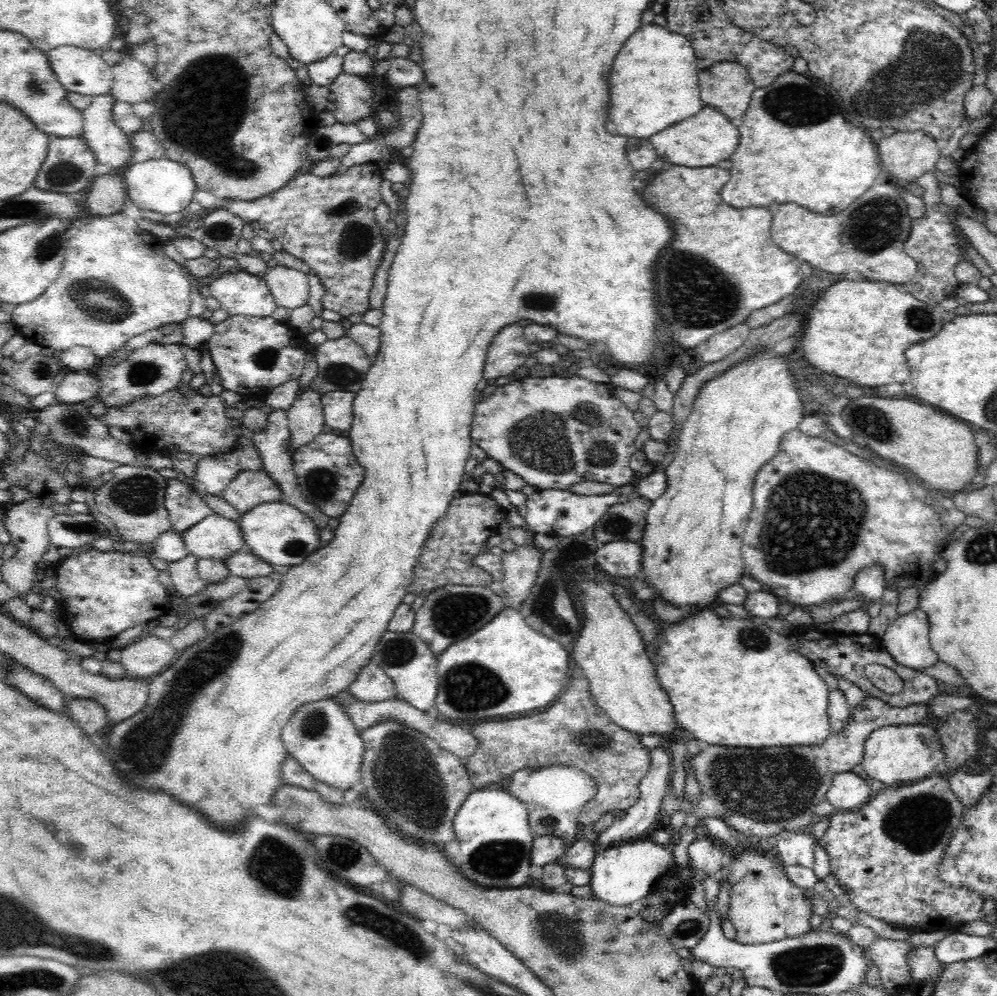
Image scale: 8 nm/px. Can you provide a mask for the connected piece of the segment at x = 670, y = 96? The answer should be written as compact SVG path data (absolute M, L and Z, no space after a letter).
M656 21L641 26L640 32L630 36L626 46L614 60L614 68L608 78L608 132L630 138L650 138L660 130L700 112L704 104L700 96L700 69L696 60L691 42L681 34L668 31Z

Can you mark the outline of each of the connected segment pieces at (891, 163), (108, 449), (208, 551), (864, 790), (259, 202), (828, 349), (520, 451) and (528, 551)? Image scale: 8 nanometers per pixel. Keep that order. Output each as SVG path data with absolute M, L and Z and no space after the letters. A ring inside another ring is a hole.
M923 130L893 131L888 137L876 142L879 162L892 176L898 180L914 182L928 171L936 169L940 160L941 143Z
M55 400L44 410L37 410L35 418L38 423L45 423L49 426L49 438L54 445L68 445L71 450L78 450L96 458L118 462L120 465L131 465L136 462L136 449L133 445L120 443L108 433L108 426L95 417L89 402L76 403L68 406Z
M216 512L181 535L189 554L200 559L215 558L224 561L234 552L245 549L239 522L218 516Z
M842 772L834 777L825 800L835 806L835 811L852 811L870 800L870 792L870 781L864 775Z
M374 161L352 166L340 176L319 177L303 170L276 192L255 198L253 201L226 202L226 206L228 211L243 218L246 223L258 222L262 230L268 231L274 239L282 243L286 253L306 262L324 285L323 309L338 312L344 318L348 318L351 314L366 314L371 310L369 297L373 288L372 279L386 251L386 241L374 214L374 209L382 202L382 180L380 164Z
M843 279L830 286L806 318L804 336L798 335L808 364L848 378L858 386L884 386L908 382L910 368L904 352L942 330L940 306L930 306L912 294L898 291L892 283ZM910 314L918 314L910 318Z
M555 375L546 378L516 379L500 385L490 396L475 403L471 439L503 468L518 474L527 484L546 490L566 490L584 480L596 480L614 487L631 484L638 473L630 468L630 459L637 450L634 438L642 427L634 419L634 413L604 383L596 383L579 375Z
M532 542L501 555L504 574L501 581L502 597L507 608L520 611L522 602L530 596L532 587L536 584L542 552L543 550Z

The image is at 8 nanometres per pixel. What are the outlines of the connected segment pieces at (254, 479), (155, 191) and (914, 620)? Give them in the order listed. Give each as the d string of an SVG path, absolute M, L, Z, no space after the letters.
M264 470L240 472L222 493L223 499L244 515L260 504L282 501L282 491Z
M168 158L158 160L146 160L138 164L129 164L122 171L128 199L134 202L138 208L152 210L158 214L168 215L188 209L188 204L194 199L197 191L194 177L185 164Z
M918 608L897 616L880 643L900 666L924 671L939 661L929 641L929 626L928 615Z

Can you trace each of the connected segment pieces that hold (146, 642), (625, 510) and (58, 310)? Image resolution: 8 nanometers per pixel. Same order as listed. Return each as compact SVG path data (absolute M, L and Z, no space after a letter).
M156 635L143 636L139 642L130 642L121 652L122 666L129 678L149 679L168 667L179 652L172 643Z
M639 496L612 506L594 526L593 537L599 544L616 540L633 540L640 543L646 526L646 514L652 503L652 500Z
M123 212L114 213L110 216L94 216L86 214L79 219L73 219L66 234L68 242L66 244L66 254L63 266L61 268L60 276L55 282L48 286L48 289L36 300L32 302L24 302L24 304L16 305L11 312L11 320L16 325L17 332L22 333L28 340L32 340L41 347L54 348L58 353L73 346L86 346L98 358L105 358L111 355L114 350L118 350L132 338L138 334L144 334L148 330L161 329L163 325L168 325L170 328L174 324L184 321L188 318L188 311L190 310L191 299L190 280L184 275L182 268L178 262L174 262L172 258L167 258L163 252L163 244L160 238L154 237L150 232L143 230L136 219L129 218Z

